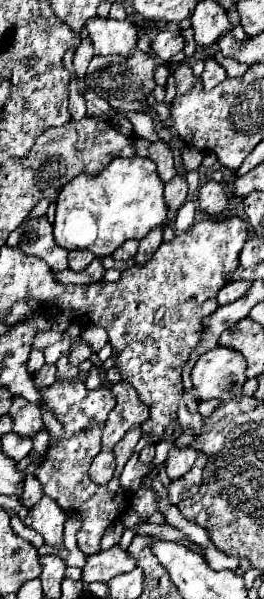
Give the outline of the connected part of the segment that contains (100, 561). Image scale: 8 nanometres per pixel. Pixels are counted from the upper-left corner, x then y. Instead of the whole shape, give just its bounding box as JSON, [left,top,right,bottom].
[82,545,136,583]

